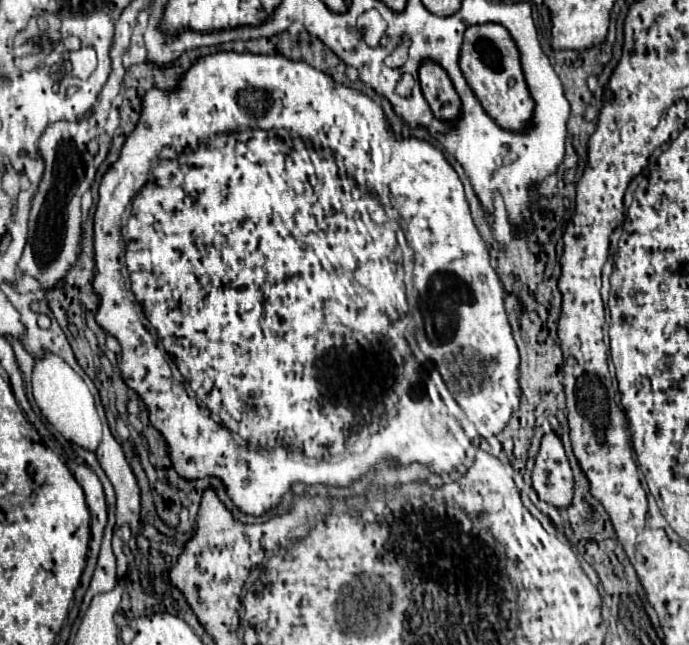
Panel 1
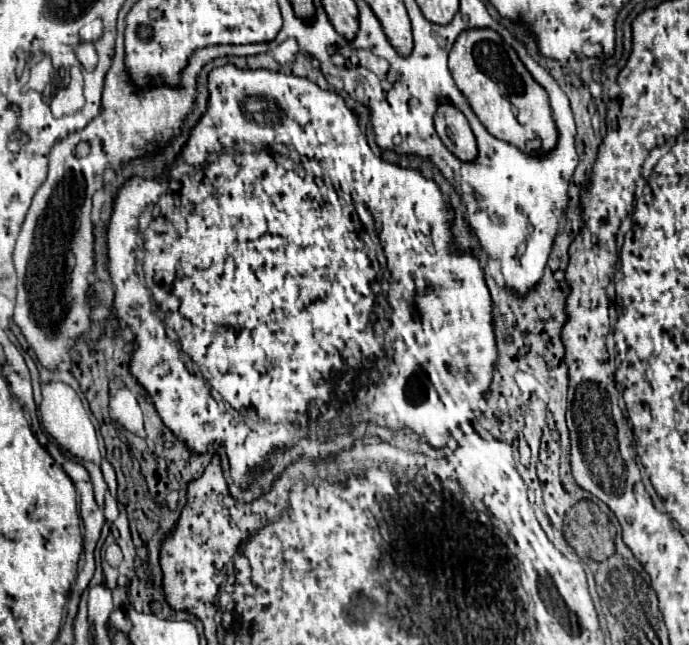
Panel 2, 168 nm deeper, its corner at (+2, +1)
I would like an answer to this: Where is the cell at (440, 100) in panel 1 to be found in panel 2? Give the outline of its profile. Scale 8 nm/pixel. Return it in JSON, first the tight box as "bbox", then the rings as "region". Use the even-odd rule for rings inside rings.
{"bbox":[435,102,477,162],"region":[[[441,102],[437,116],[435,116],[435,128],[441,138],[441,142],[447,146],[447,150],[457,156],[463,162],[471,162],[477,158],[477,142],[475,136],[461,112],[453,108],[449,102]]]}

